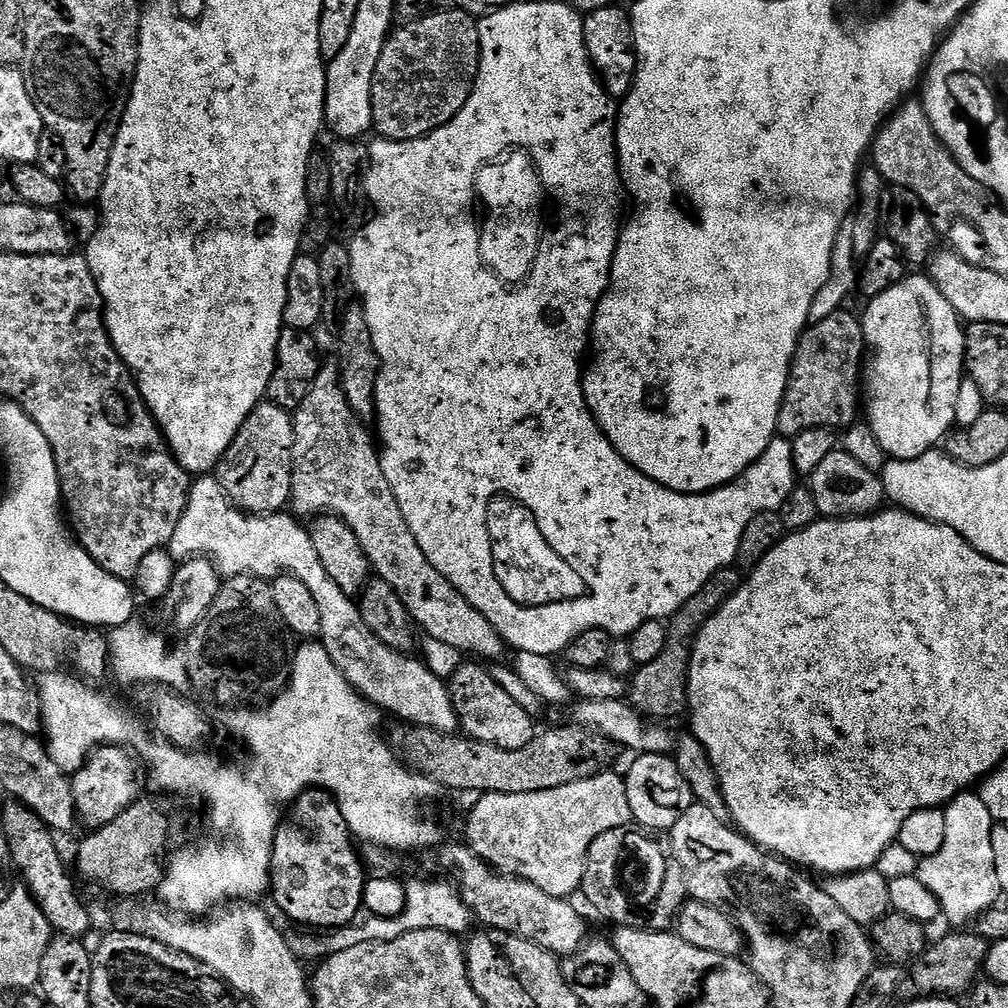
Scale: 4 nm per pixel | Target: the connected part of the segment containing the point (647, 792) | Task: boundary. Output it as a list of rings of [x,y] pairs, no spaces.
[[[646,752],[635,757],[624,776],[626,798],[630,798],[630,810],[633,821],[645,830],[670,830],[690,810],[694,797],[686,778],[678,770],[671,755],[658,752]]]

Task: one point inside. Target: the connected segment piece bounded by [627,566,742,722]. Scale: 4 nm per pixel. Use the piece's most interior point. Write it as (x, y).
(658, 690)

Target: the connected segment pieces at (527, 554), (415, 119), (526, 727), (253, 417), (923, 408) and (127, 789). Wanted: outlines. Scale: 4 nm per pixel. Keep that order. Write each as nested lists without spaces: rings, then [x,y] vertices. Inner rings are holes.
[[[503,494],[491,500],[488,504],[488,533],[492,539],[492,558],[508,558],[518,572],[524,572],[526,578],[522,580],[522,584],[518,584],[520,590],[520,605],[524,608],[544,608],[548,604],[558,604],[564,596],[576,596],[583,594],[585,586],[582,581],[578,580],[578,576],[562,557],[550,546],[550,542],[546,542],[546,538],[542,534],[542,530],[538,526],[538,522],[532,516],[527,508],[520,507],[511,496]]]
[[[450,8],[443,12],[430,12],[421,15],[419,20],[409,24],[401,23],[389,35],[387,42],[382,46],[382,54],[378,58],[378,66],[374,70],[374,78],[372,79],[372,126],[377,137],[385,140],[417,140],[423,136],[429,136],[434,130],[445,128],[460,113],[462,106],[466,106],[466,102],[470,98],[472,87],[476,81],[476,75],[480,69],[479,29],[477,17],[465,12],[459,12],[457,8]]]
[[[474,660],[463,661],[448,685],[451,702],[459,718],[460,728],[469,739],[496,745],[499,749],[522,749],[528,745],[536,733],[535,719],[514,702],[514,698],[498,682],[491,671]]]
[[[261,402],[246,418],[234,442],[216,465],[214,475],[224,495],[241,512],[276,514],[289,507],[292,499],[292,447],[296,441],[293,419],[289,409]]]
[[[921,274],[909,275],[898,286],[871,297],[862,323],[864,343],[870,353],[870,359],[862,372],[862,404],[866,412],[868,408],[866,422],[874,430],[884,453],[893,460],[913,460],[933,451],[953,431],[958,386],[962,386],[966,378],[966,328],[961,316],[956,313],[954,306],[950,306],[950,302],[946,302],[946,298],[942,298],[942,290],[938,290],[935,282]]]
[[[106,744],[102,748],[95,748],[84,760],[82,767],[78,771],[71,773],[72,793],[74,794],[74,806],[76,815],[81,825],[85,824],[85,829],[95,830],[106,826],[109,822],[114,822],[122,810],[126,810],[137,800],[145,795],[146,780],[142,775],[142,764],[139,759],[127,747],[115,744]]]

